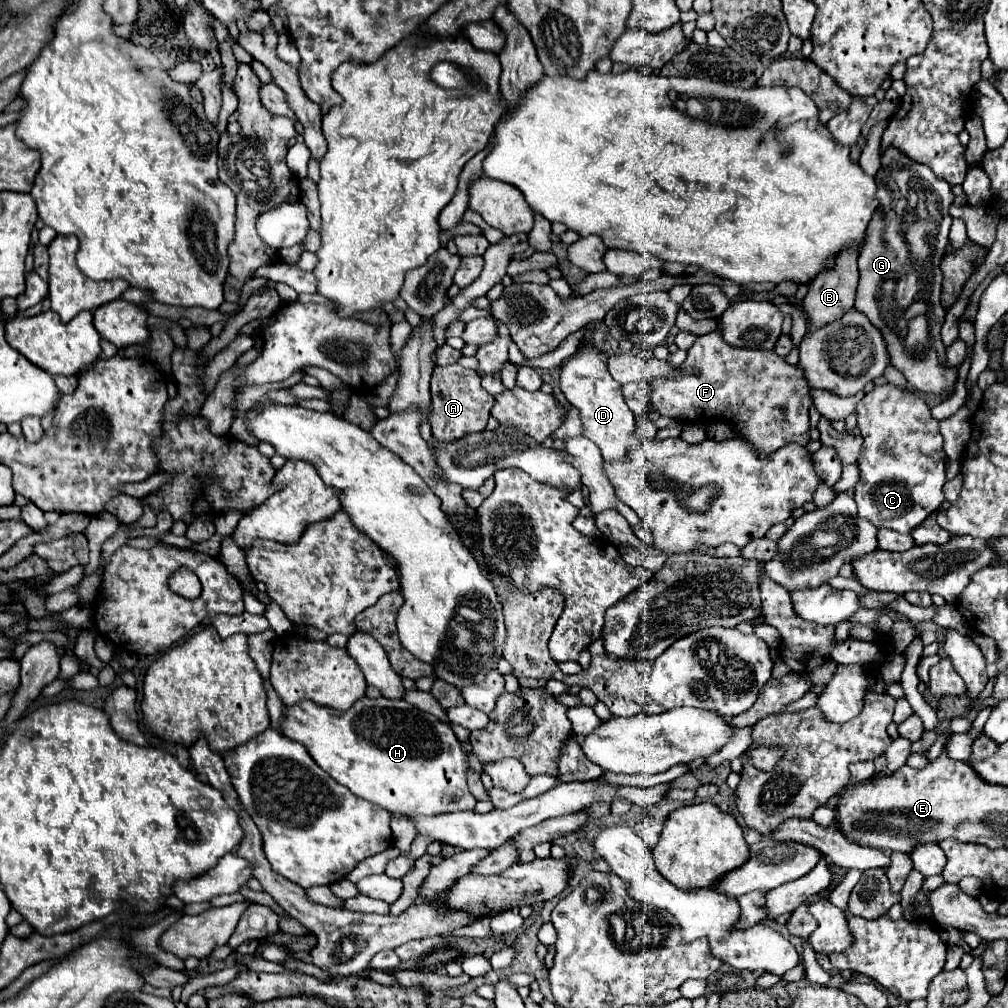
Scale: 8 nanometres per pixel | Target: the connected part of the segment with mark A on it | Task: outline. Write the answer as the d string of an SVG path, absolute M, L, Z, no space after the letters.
M457 364L449 366L435 366L431 376L431 396L433 396L433 410L431 410L431 430L433 438L439 442L455 442L467 434L483 432L489 420L489 412L493 408L495 398L481 390L481 378L475 370L461 368Z

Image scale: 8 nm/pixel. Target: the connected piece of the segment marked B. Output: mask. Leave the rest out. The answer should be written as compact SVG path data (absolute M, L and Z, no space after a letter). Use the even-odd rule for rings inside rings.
M843 250L837 258L837 264L833 270L829 272L821 272L809 286L807 296L803 298L801 306L803 312L807 316L807 334L839 320L845 312L849 312L853 308L855 302L855 290L857 290L857 280L859 280L859 272L857 272L857 250Z

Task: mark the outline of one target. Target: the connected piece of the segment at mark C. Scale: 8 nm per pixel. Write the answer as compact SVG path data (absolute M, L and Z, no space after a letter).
M885 384L867 392L857 404L857 426L863 436L861 454L857 458L859 482L855 484L855 502L859 506L859 514L869 518L877 528L891 528L909 534L945 500L941 488L945 484L946 455L943 452L943 438L939 434L939 422L931 416L931 410L923 398L911 390L905 392L893 384Z

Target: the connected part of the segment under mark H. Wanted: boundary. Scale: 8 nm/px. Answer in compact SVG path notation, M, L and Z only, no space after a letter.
M363 696L347 712L301 700L285 706L279 728L289 740L301 742L339 784L393 814L433 816L475 808L465 778L467 762L457 736L449 724L405 700Z

